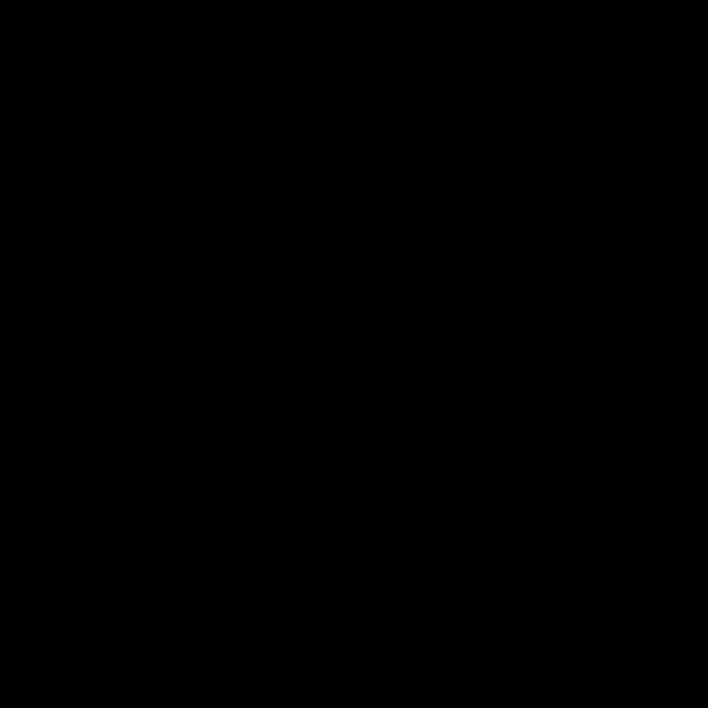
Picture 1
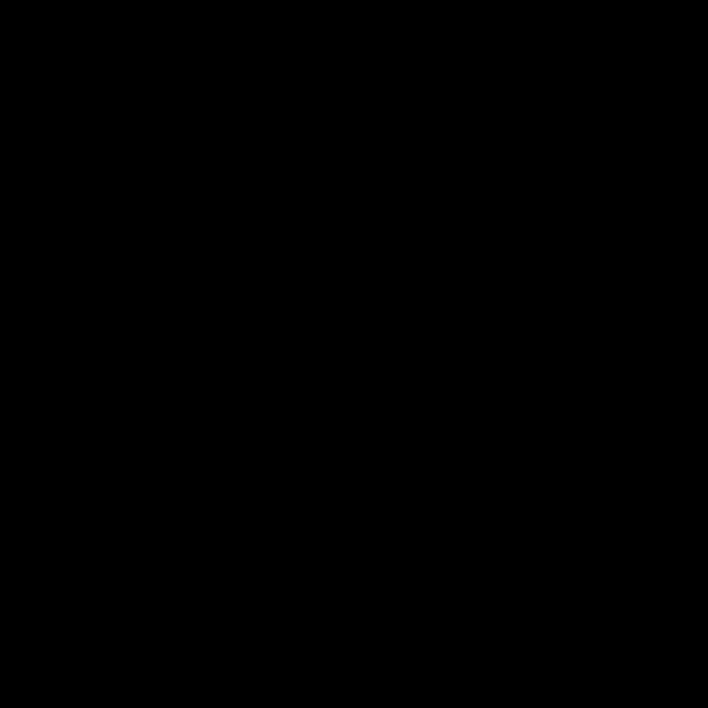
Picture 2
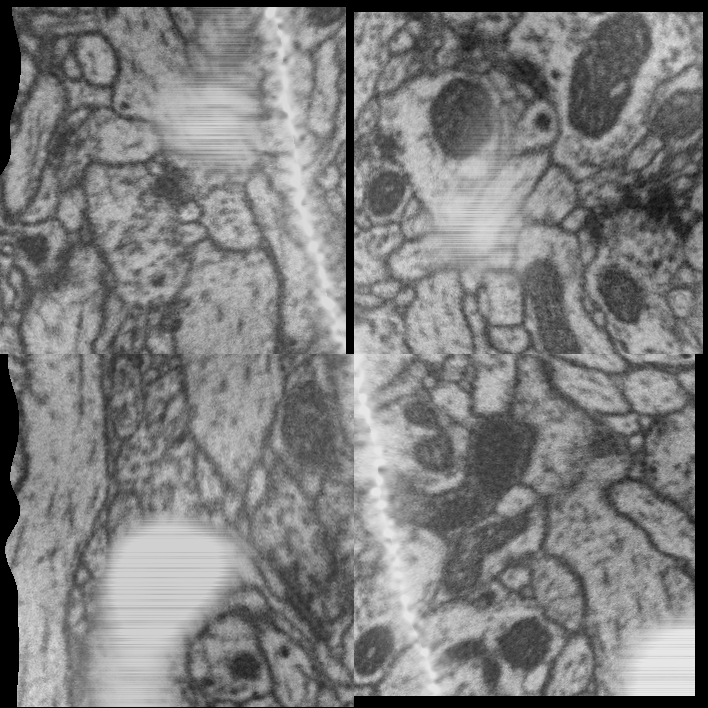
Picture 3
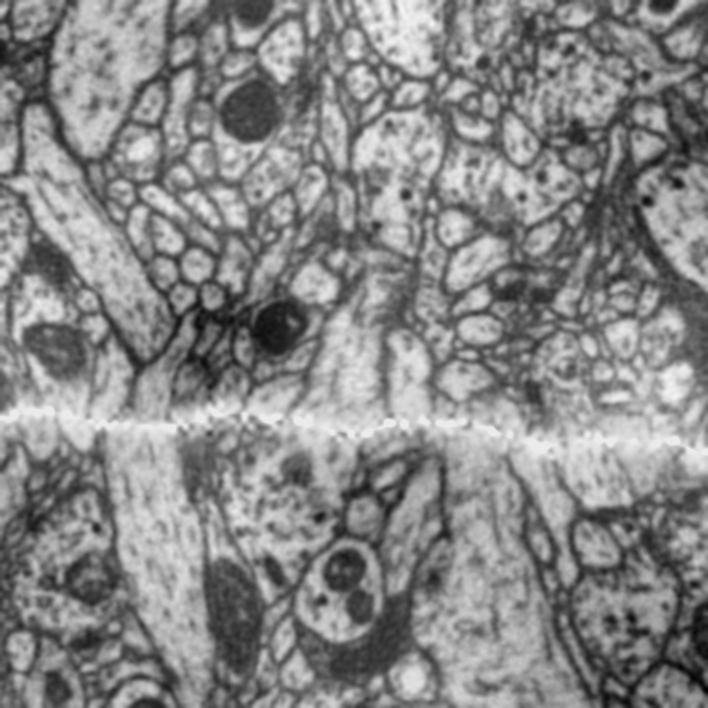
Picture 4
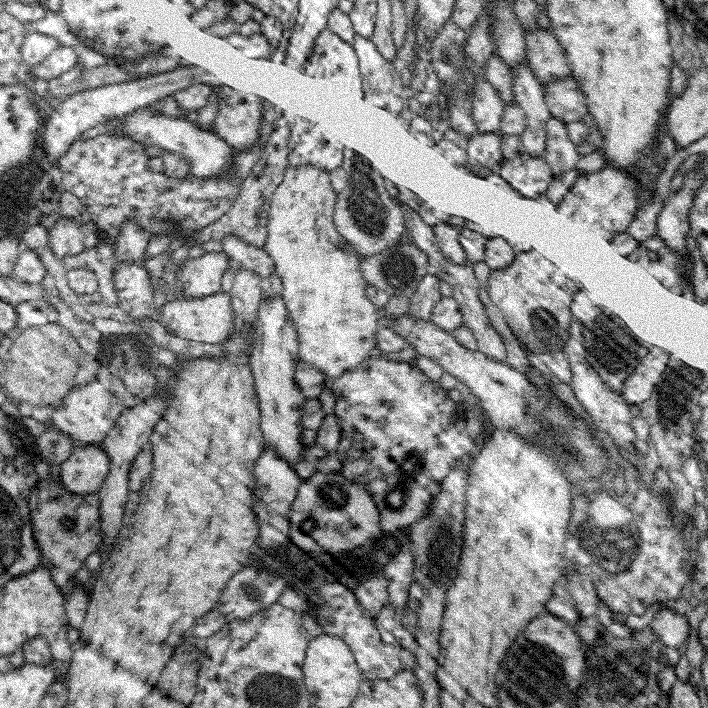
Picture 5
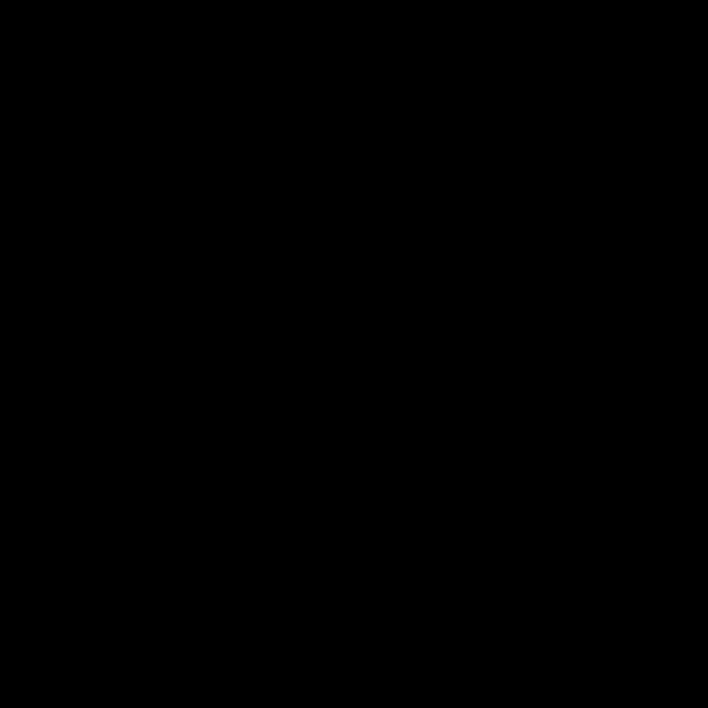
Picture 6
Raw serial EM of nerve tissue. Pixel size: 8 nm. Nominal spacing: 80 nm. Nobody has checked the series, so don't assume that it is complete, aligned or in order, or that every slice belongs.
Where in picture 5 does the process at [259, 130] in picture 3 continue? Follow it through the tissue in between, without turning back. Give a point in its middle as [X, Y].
[528, 176]

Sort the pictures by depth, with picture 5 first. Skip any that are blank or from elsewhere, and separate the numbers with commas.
5, 4, 3

